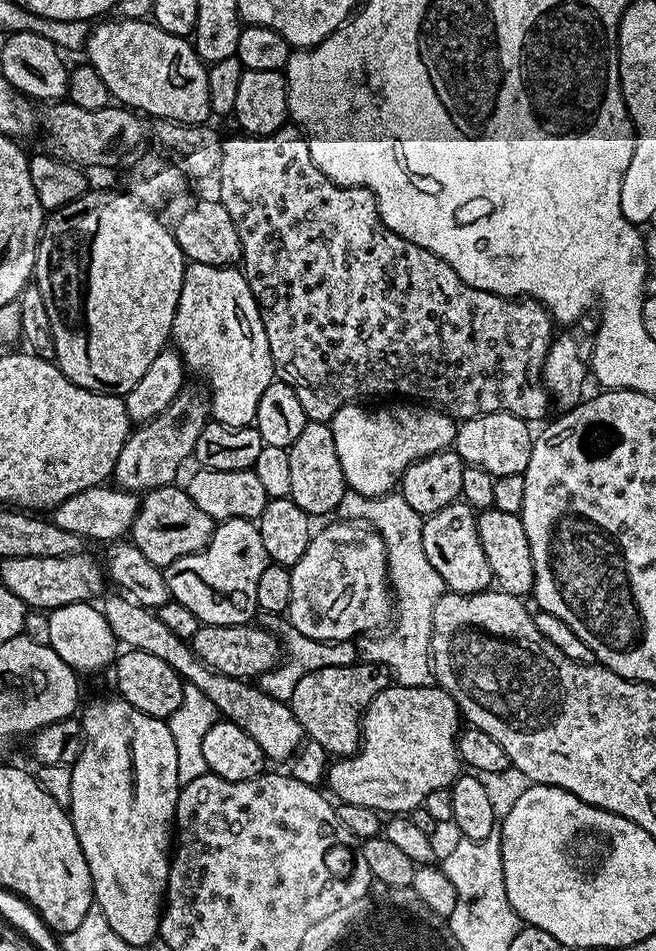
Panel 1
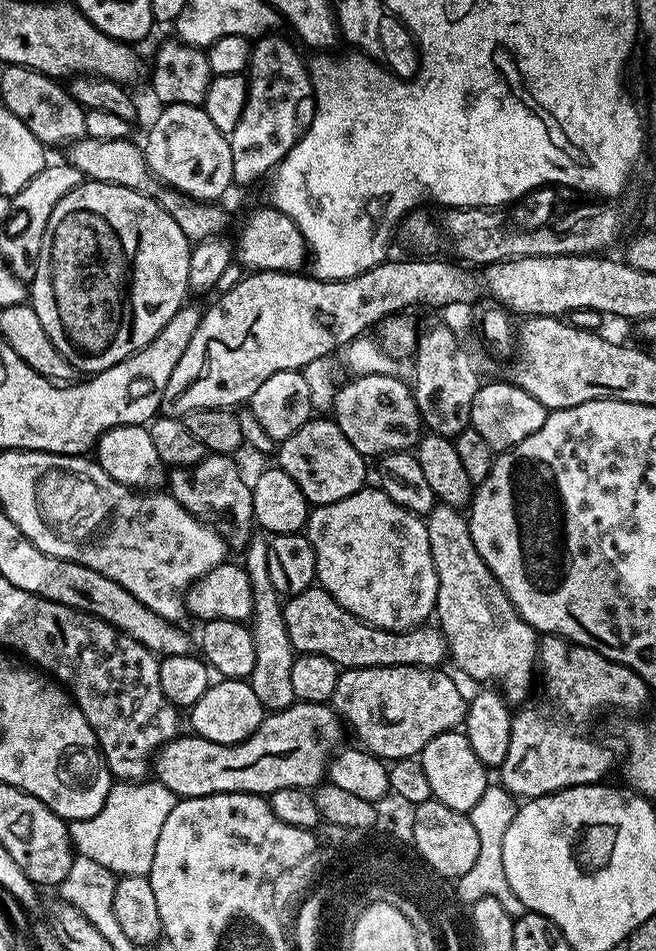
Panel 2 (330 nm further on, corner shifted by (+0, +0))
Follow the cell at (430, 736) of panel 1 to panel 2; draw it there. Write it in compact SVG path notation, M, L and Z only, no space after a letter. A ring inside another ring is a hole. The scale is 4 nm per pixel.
M296 701L288 708L267 713L258 730L240 744L210 742L195 734L177 736L159 749L152 760L155 779L178 798L204 797L212 793L254 793L269 796L280 789L315 789L326 776L327 763L339 747L343 721L331 705Z

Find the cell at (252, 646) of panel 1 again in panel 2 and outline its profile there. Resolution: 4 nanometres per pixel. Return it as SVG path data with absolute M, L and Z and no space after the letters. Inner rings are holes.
M313 586L283 601L284 621L293 649L300 654L322 654L341 669L415 664L418 668L443 665L448 643L439 627L421 626L407 632L391 632L362 622L350 610L338 606L326 589Z

